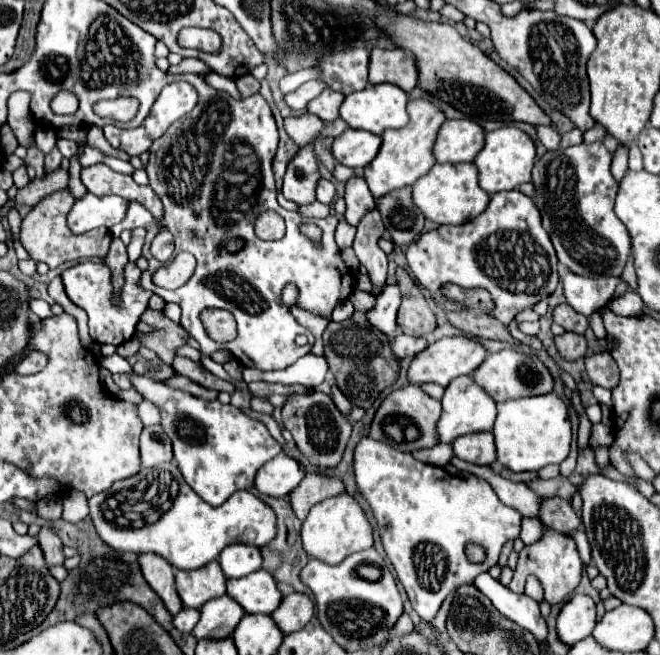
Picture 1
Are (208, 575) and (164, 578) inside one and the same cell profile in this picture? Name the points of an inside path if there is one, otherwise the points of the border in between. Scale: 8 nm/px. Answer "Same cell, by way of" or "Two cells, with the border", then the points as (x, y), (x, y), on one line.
Two cells, with the border (175, 570), (174, 573), (177, 594), (179, 595), (179, 598), (181, 598), (181, 602), (183, 602), (184, 607)

